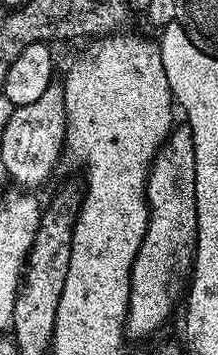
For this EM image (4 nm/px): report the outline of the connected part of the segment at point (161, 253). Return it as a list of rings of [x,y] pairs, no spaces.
[[[181,122],[157,151],[157,158],[145,182],[149,225],[129,279],[129,313],[125,316],[125,330],[130,337],[149,336],[159,331],[168,322],[177,299],[178,304],[182,299],[183,285],[190,275],[197,246],[194,166],[193,131],[188,124]]]

